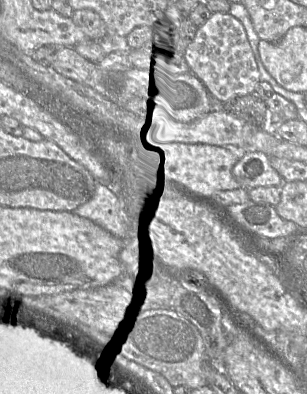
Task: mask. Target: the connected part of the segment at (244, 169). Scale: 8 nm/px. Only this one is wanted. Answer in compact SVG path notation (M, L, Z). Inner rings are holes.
M254 150L238 151L238 160L232 174L240 188L250 189L259 186L280 187L282 177L272 167L269 156Z

